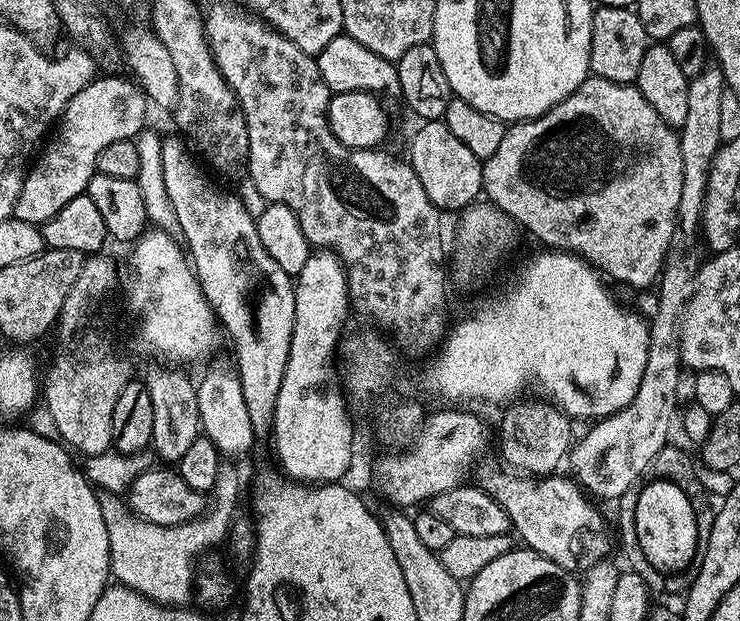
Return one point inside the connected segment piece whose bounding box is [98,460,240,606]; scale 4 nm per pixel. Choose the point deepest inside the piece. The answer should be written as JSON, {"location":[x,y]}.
{"location":[159,562]}

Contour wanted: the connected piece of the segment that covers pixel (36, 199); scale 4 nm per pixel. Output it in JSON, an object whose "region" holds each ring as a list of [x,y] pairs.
{"region":[[[124,75],[125,77],[103,76],[93,80],[82,90],[78,90],[78,94],[74,94],[74,98],[70,98],[70,102],[64,107],[64,112],[55,125],[50,139],[43,145],[44,153],[42,148],[39,155],[31,161],[28,173],[24,175],[22,190],[18,194],[18,202],[12,211],[15,219],[43,226],[50,218],[54,218],[54,214],[58,214],[58,210],[62,210],[62,206],[66,206],[66,202],[87,193],[90,178],[97,173],[98,154],[102,154],[106,146],[111,146],[113,142],[135,140],[141,132],[145,131],[144,119],[148,116],[150,101],[140,85],[127,75]]]}

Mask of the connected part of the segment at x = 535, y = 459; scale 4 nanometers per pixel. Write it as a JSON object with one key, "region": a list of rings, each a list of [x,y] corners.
{"region":[[[522,398],[505,407],[504,417],[500,420],[500,452],[513,467],[511,468],[513,471],[539,478],[543,475],[555,473],[559,469],[557,468],[559,464],[565,461],[571,451],[574,443],[574,435],[572,436],[573,421],[563,409],[556,408],[549,401],[540,398],[535,398],[536,400],[528,399]]]}

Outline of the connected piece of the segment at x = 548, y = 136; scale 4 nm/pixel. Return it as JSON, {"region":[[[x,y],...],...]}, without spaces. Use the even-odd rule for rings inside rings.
{"region":[[[589,74],[562,102],[558,102],[546,114],[535,116],[533,120],[521,120],[513,123],[507,129],[499,144],[498,150],[490,154],[488,160],[483,161],[484,186],[483,195],[487,203],[492,204],[498,210],[502,210],[513,225],[521,224],[536,240],[541,240],[541,245],[552,250],[571,252],[574,256],[581,256],[587,264],[599,270],[609,281],[617,280],[620,284],[629,284],[632,288],[648,288],[657,283],[661,272],[664,271],[664,262],[668,259],[670,249],[673,247],[674,237],[678,232],[678,198],[682,198],[682,146],[677,129],[671,128],[642,98],[642,94],[636,89],[635,84],[619,84],[610,82],[606,78],[598,78]]]}

